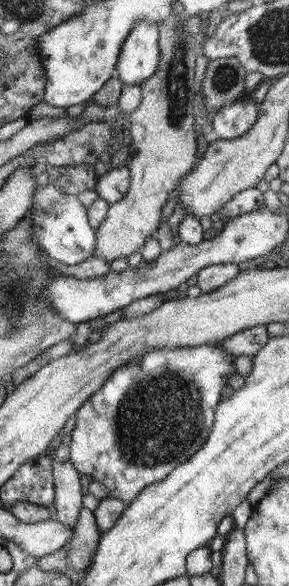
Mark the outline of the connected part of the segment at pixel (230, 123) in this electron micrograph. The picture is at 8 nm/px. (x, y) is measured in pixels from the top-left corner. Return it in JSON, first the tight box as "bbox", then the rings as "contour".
{"bbox":[212,98,258,140],"contour":[[[252,98],[223,105],[212,118],[213,138],[231,140],[243,136],[257,120],[258,105]]]}

